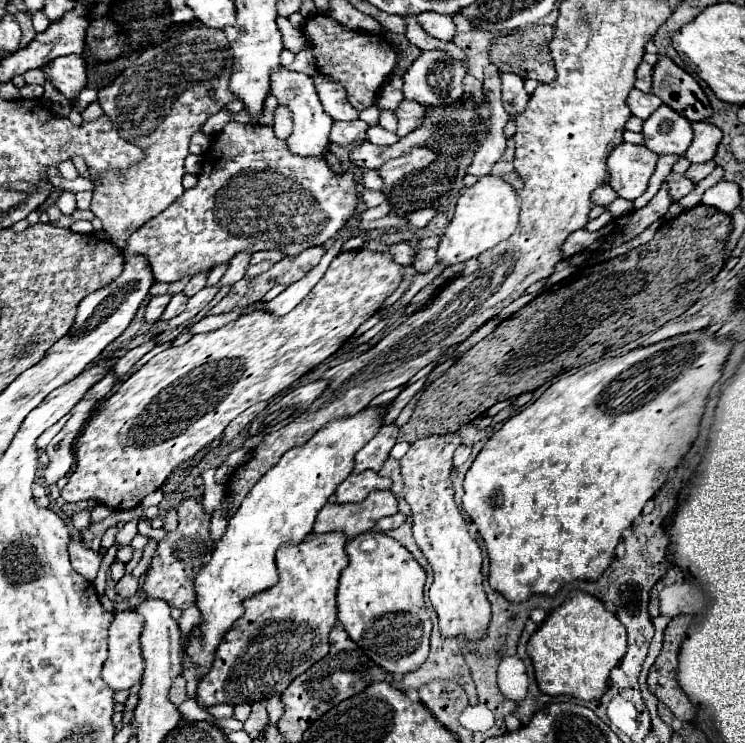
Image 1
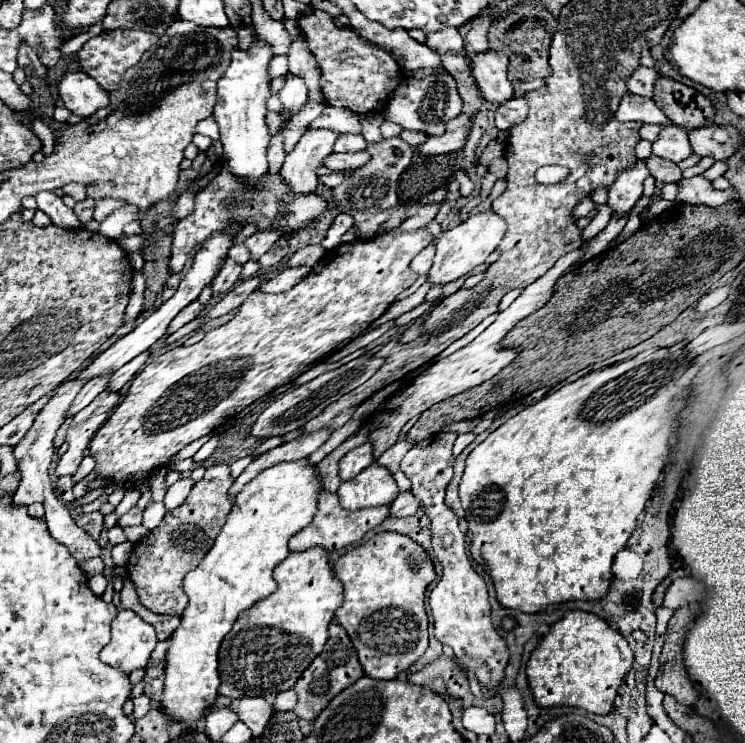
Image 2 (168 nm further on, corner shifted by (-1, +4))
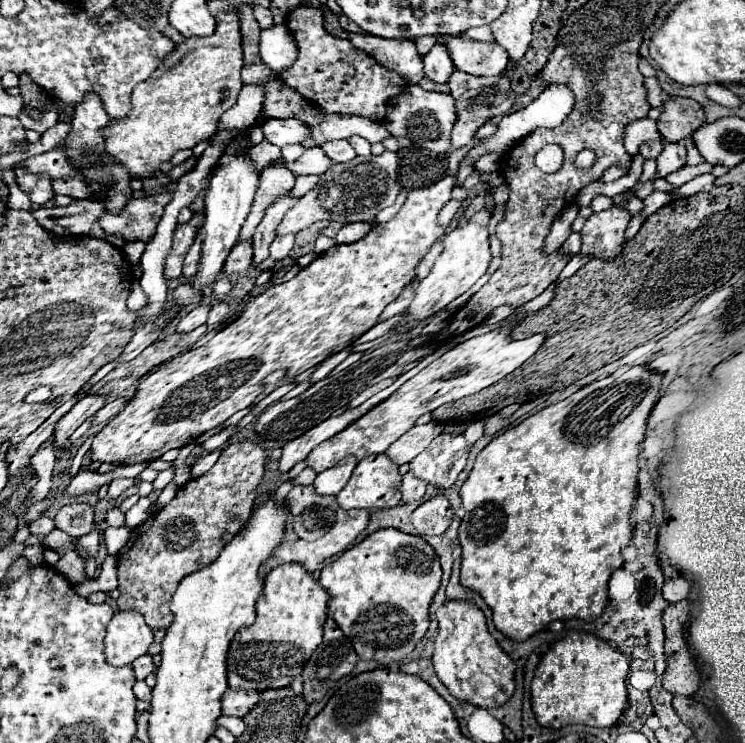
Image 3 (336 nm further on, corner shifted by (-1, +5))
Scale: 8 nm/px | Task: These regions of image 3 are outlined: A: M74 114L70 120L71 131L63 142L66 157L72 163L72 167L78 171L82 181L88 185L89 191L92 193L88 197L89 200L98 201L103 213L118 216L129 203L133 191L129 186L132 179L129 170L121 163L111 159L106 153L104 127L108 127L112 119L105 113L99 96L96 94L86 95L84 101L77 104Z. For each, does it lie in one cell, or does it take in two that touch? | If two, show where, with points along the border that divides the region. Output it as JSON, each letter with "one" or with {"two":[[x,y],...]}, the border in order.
{"A":"one"}

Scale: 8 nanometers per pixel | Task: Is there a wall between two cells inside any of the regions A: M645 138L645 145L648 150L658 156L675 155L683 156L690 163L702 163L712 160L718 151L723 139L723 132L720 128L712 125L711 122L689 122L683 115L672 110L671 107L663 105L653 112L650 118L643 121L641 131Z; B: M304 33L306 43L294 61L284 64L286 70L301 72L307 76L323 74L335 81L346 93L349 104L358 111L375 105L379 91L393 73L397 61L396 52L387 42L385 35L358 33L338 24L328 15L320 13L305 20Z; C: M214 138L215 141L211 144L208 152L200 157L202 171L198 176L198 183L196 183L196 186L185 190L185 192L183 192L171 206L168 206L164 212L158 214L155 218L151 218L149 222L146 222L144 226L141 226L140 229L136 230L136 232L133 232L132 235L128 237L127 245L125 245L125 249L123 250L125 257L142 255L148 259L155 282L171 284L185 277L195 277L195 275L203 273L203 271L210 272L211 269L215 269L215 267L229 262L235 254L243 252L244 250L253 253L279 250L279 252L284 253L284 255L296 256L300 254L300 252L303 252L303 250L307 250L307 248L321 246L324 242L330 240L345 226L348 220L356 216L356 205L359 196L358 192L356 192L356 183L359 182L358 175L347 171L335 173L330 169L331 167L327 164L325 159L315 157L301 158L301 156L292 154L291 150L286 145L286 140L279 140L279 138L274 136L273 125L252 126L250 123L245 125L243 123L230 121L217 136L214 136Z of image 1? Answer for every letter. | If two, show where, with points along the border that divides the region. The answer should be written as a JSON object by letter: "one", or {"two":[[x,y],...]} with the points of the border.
{"A":{"two":[[691,123],[692,138],[682,154]]},"B":{"two":[[306,41],[315,61],[314,64],[317,72]]},"C":"one"}

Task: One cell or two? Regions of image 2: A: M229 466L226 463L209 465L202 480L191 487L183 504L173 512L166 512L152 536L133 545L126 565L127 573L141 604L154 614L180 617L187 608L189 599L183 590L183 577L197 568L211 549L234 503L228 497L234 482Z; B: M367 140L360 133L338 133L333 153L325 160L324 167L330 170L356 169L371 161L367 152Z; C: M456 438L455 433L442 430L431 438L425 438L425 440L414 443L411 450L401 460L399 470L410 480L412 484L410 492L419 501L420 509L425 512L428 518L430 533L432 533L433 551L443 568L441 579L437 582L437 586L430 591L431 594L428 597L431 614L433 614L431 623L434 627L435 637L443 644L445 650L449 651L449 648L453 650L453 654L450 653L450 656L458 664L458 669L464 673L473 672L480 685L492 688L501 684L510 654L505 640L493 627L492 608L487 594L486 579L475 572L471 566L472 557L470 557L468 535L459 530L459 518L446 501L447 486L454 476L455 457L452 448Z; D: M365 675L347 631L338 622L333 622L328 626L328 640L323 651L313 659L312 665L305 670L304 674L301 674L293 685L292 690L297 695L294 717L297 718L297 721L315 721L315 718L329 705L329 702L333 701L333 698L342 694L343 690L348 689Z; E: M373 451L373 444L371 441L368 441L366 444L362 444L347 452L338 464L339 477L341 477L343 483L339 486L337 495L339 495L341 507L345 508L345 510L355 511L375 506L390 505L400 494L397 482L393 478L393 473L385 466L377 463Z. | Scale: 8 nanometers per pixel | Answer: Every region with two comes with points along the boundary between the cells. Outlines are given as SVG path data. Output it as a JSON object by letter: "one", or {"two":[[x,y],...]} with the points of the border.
{"A":"one","B":{"two":[[365,150],[349,151],[334,151]]},"C":"one","D":"one","E":{"two":[[376,461],[350,479],[343,481]]}}

